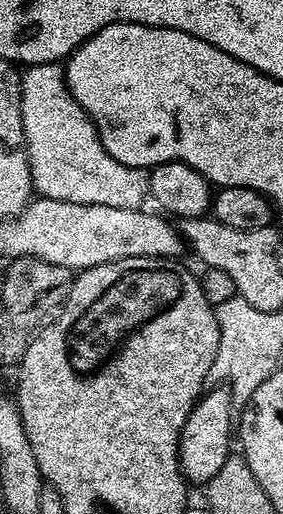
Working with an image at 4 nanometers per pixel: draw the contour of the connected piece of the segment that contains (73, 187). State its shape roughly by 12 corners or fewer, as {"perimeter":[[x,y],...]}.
{"perimeter":[[63,65],[21,73],[34,192],[142,208],[147,173],[98,141]]}

